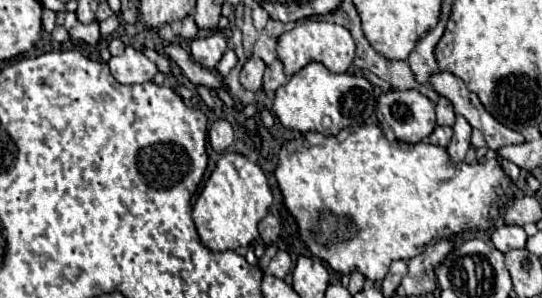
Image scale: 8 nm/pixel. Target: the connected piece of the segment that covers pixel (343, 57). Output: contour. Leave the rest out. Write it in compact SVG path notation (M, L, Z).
M308 19L302 25L296 25L286 35L282 35L282 39L278 39L278 57L282 59L284 71L288 77L312 61L324 63L330 73L346 73L354 61L354 53L356 53L356 43L354 43L350 31L340 25L328 23L328 21Z

